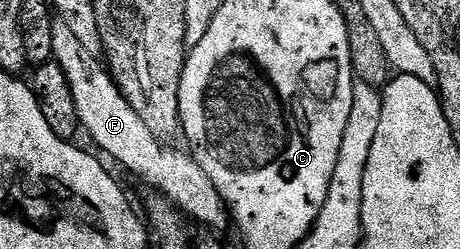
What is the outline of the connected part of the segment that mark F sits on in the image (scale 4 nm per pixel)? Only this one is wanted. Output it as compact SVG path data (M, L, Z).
M60 18L54 20L52 49L53 62L58 63L60 69L64 69L64 77L68 77L81 130L90 134L91 141L99 147L97 150L103 156L111 155L132 174L139 175L144 182L162 190L159 192L176 204L183 216L190 218L191 215L196 222L203 223L206 229L214 233L222 233L218 231L224 230L226 226L229 228L232 220L226 204L223 203L220 193L214 191L210 178L198 167L196 160L185 150L169 151L163 140L155 137L148 125L140 121L136 109L128 105L121 89L114 84L107 64L99 56L88 53L88 49L84 49L84 44Z

